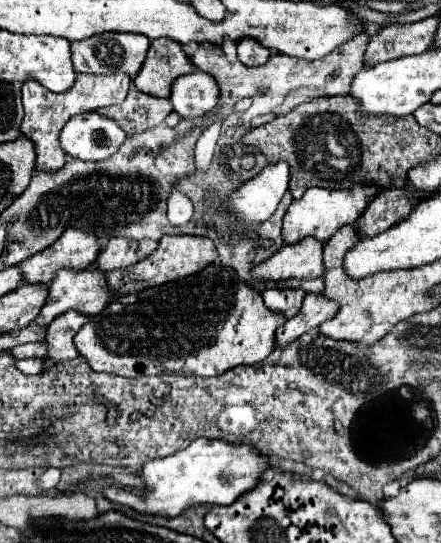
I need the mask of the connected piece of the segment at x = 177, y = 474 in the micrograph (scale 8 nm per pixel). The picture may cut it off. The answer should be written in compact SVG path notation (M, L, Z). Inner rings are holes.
M195 439L187 449L163 457L163 459L153 459L143 465L139 471L139 477L147 485L147 489L141 493L141 497L121 491L119 487L109 487L105 489L105 497L129 505L131 509L139 513L149 513L149 515L163 515L167 519L173 519L181 511L193 507L193 505L231 505L241 497L245 491L253 489L263 473L269 469L269 455L261 453L257 447L251 447L249 443L227 443L221 439Z

